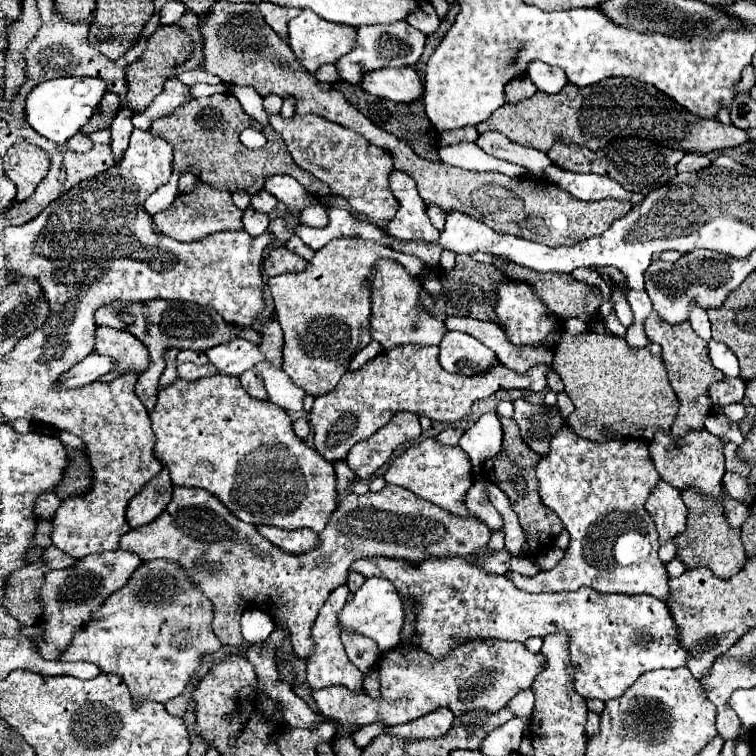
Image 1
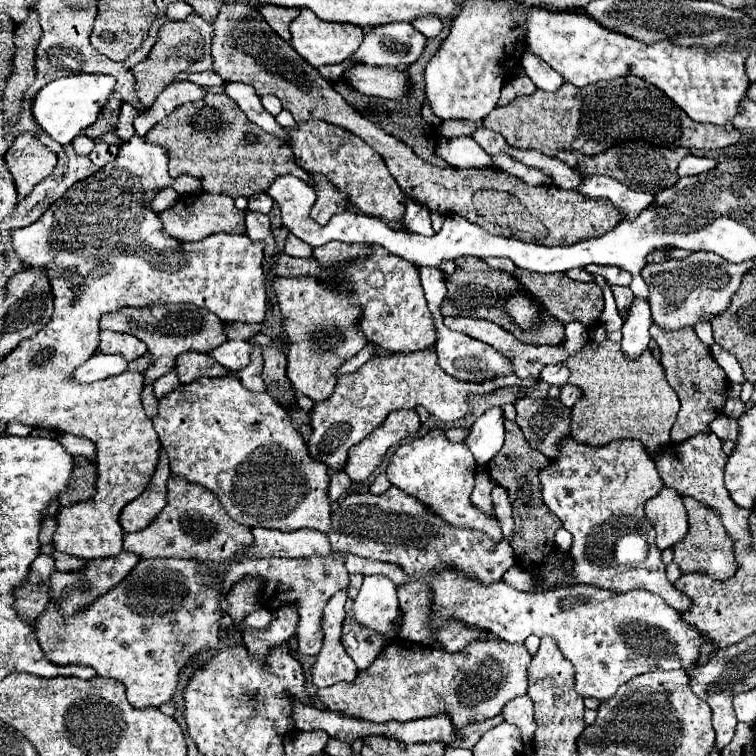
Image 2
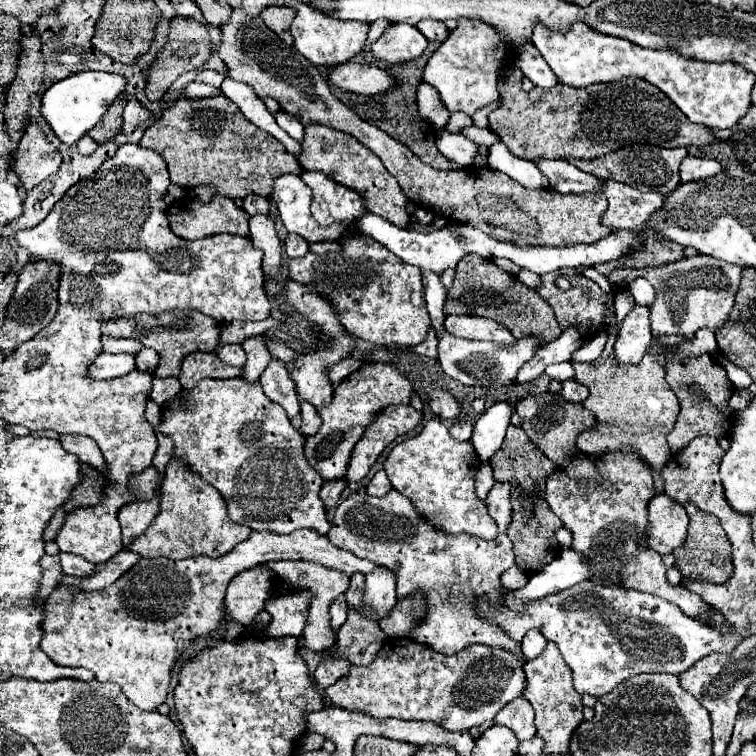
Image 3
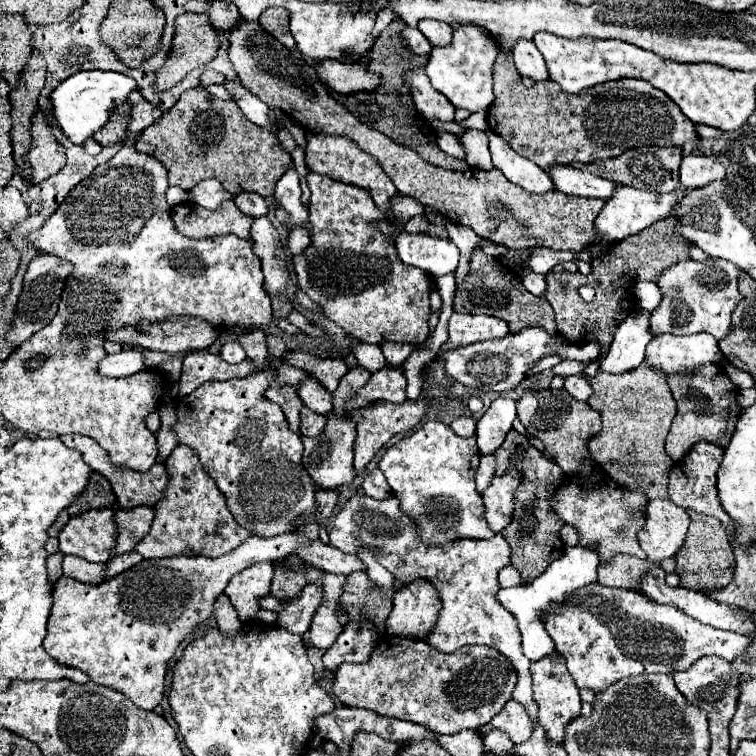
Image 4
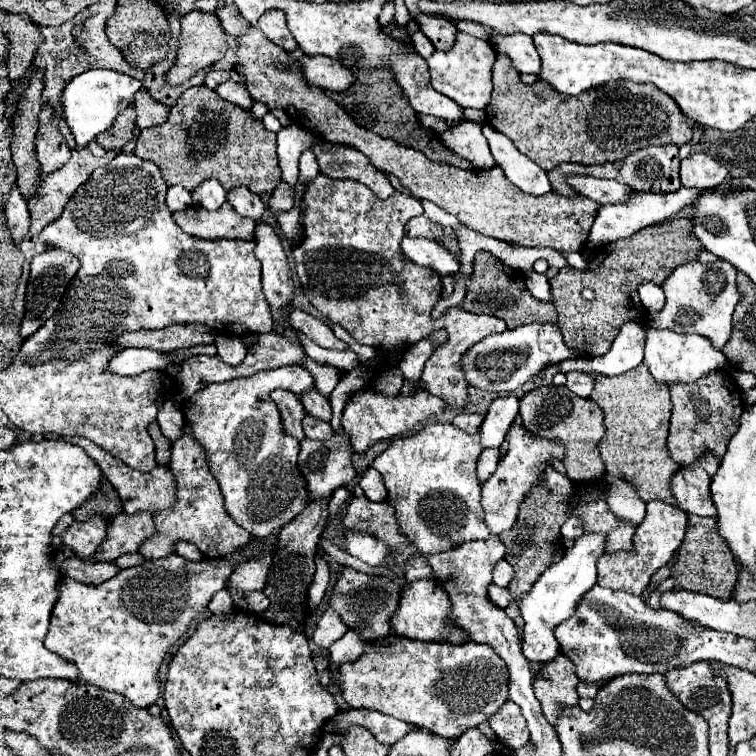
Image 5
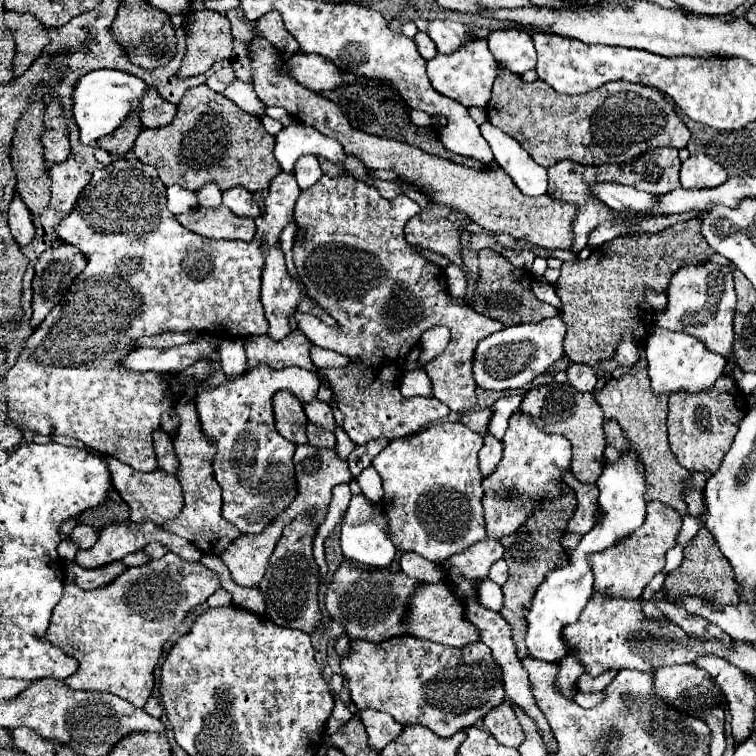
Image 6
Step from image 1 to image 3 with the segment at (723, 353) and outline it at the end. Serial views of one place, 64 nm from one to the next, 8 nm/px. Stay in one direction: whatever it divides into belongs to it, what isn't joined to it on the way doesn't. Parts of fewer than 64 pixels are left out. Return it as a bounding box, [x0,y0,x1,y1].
[720,358,752,390]

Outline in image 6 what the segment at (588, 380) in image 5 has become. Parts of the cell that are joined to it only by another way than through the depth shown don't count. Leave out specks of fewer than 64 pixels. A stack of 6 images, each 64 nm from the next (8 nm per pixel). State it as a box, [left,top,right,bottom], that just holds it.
[566,364,598,392]

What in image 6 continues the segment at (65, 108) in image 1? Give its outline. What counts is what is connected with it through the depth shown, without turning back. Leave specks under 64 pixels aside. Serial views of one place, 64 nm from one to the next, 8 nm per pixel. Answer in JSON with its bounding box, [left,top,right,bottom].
[72,70,148,144]

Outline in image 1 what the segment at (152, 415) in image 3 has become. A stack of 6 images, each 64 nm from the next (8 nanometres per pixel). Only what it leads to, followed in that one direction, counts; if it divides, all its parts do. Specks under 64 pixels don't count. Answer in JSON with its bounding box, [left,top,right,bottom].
[94,300,260,412]

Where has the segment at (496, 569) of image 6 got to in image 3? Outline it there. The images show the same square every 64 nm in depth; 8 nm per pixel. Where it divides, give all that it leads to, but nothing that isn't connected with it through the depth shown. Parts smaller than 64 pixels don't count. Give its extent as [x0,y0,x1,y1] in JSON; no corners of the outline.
[502,566,528,590]

